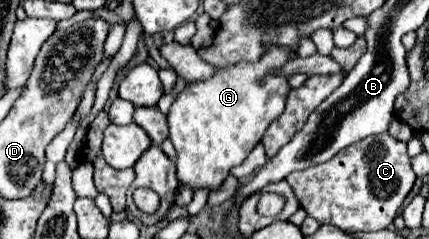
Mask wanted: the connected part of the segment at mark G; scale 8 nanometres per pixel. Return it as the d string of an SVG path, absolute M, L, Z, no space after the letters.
M268 45L260 61L218 69L212 79L188 85L176 97L168 113L168 125L170 141L176 149L176 175L182 185L192 191L216 191L230 175L230 169L246 159L266 127L284 111L290 87L286 77L278 77L272 71L292 57L294 53L286 47Z

